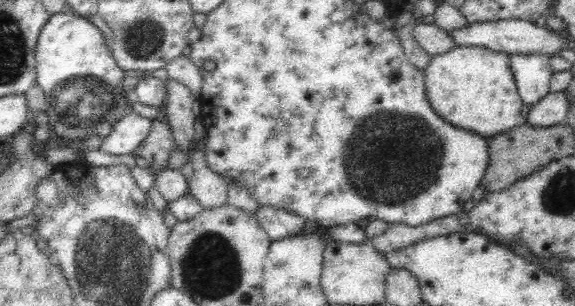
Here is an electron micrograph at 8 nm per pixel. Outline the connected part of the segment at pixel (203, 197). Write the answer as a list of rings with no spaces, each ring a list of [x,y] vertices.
[[[194,149],[189,154],[194,173],[190,184],[193,195],[203,209],[213,209],[227,203],[227,186],[225,177],[211,171],[205,163],[202,150]]]

